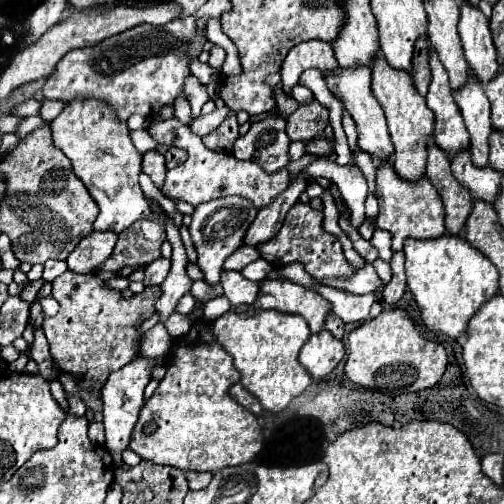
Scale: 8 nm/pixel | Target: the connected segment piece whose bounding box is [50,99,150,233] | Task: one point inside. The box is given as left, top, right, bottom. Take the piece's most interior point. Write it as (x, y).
(98, 144)

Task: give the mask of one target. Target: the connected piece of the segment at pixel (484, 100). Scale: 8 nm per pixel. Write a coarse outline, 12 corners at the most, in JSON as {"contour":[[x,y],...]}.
{"contour":[[468,77],[454,99],[470,133],[476,167],[488,163],[492,133],[484,87]]}

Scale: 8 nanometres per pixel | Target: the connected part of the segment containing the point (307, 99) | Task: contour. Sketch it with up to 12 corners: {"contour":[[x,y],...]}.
{"contour":[[296,85],[292,97],[298,103],[312,103],[312,91]]}

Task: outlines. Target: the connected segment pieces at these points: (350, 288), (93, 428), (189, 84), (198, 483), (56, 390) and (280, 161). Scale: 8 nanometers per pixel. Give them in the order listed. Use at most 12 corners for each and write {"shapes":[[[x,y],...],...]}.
{"shapes":[[[372,265],[348,279],[327,279],[323,285],[350,293],[378,293],[380,279]],[[101,422],[89,423],[88,437],[97,445],[104,444],[104,426]],[[192,75],[185,93],[192,117],[200,116],[210,99],[206,85]],[[186,471],[190,489],[208,487],[212,473]],[[58,379],[49,381],[50,391],[68,412],[69,403]],[[270,115],[236,139],[232,155],[266,173],[288,167],[286,121]]]}

